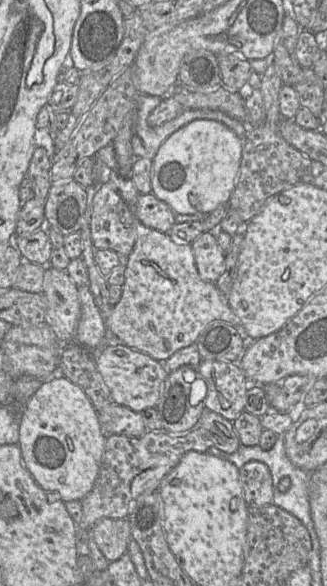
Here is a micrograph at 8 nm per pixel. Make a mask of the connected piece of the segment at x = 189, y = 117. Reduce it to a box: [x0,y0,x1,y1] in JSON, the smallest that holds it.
[132,109,246,159]

